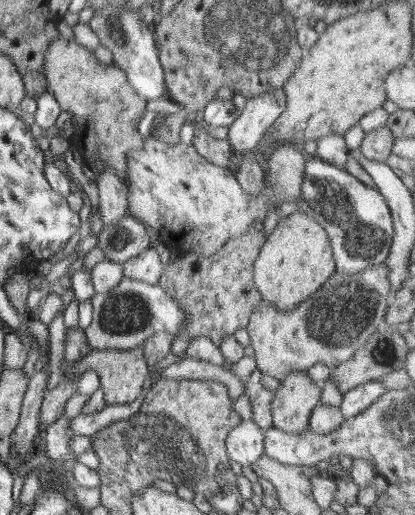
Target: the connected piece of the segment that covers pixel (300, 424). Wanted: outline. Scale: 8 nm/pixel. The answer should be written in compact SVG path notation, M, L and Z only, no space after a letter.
M291 372L279 383L271 404L272 427L285 433L303 433L309 430L309 420L315 406L320 403L322 388L314 383L305 372Z

